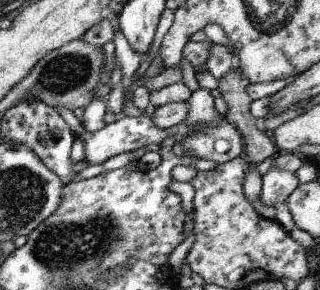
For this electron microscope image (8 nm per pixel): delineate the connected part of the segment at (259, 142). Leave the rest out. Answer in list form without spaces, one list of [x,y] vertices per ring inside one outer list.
[[[231,68],[217,81],[217,92],[227,106],[224,118],[226,118],[230,125],[234,126],[234,128],[238,130],[240,134],[240,141],[242,142],[241,151],[245,151],[244,153],[247,156],[247,162],[249,163],[249,169],[246,171],[243,178],[242,192],[248,199],[248,202],[259,202],[258,193],[261,189],[262,169],[265,164],[269,162],[270,156],[274,154],[275,144],[273,143],[270,134],[259,127],[259,121],[255,120],[248,111],[248,106],[252,101],[247,97],[245,91],[248,82],[241,77],[241,74],[234,68]]]

